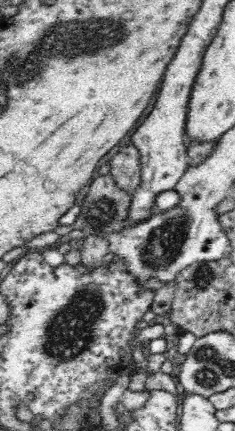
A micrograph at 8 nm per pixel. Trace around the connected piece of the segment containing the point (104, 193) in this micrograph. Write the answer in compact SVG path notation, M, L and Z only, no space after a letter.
M109 174L96 175L91 183L84 190L86 192L81 213L73 225L58 226L54 232L61 235L62 238L68 235L72 230L81 230L86 236L99 235L107 238L111 233L121 230L127 225L131 213L132 195L118 189L115 186L115 180L111 180Z

